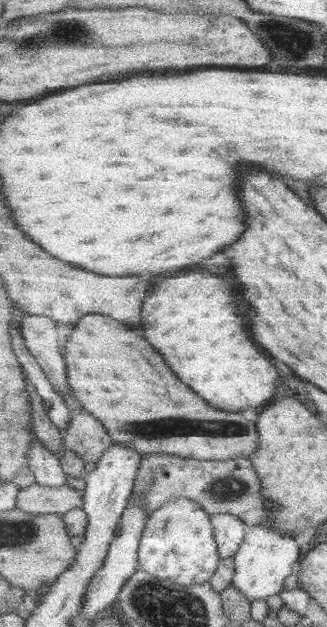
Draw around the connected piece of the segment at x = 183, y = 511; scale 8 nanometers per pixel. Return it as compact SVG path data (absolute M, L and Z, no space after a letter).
M175 497L148 518L139 547L140 568L180 585L211 582L221 554L211 515L189 497Z

